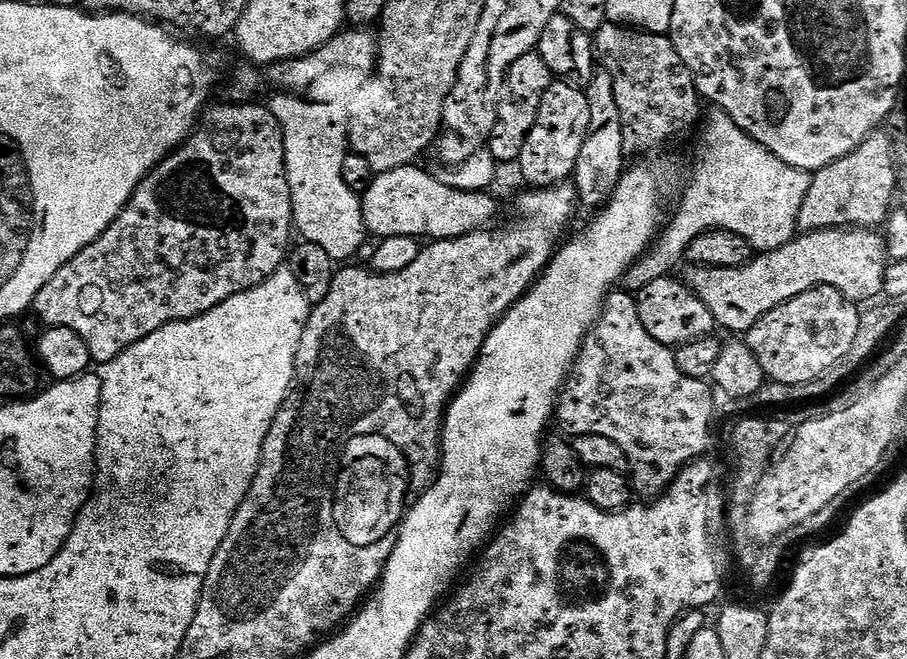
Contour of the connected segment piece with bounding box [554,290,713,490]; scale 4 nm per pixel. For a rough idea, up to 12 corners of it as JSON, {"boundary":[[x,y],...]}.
{"boundary":[[616,290],[554,416],[664,490],[707,453],[711,391]]}

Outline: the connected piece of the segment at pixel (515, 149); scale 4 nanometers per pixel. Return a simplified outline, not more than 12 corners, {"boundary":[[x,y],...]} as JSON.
{"boundary":[[539,51],[504,79],[487,151],[515,165],[554,82]]}

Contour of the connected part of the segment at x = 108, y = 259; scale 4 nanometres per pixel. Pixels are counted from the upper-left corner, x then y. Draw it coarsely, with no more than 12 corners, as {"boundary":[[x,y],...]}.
{"boundary":[[209,107],[31,311],[97,365],[285,267],[282,126]]}

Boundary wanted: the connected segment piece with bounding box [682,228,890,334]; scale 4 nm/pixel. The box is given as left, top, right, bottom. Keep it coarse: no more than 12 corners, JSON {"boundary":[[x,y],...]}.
{"boundary":[[870,228],[805,232],[741,268],[682,279],[721,329],[811,288],[875,301],[890,263]]}

